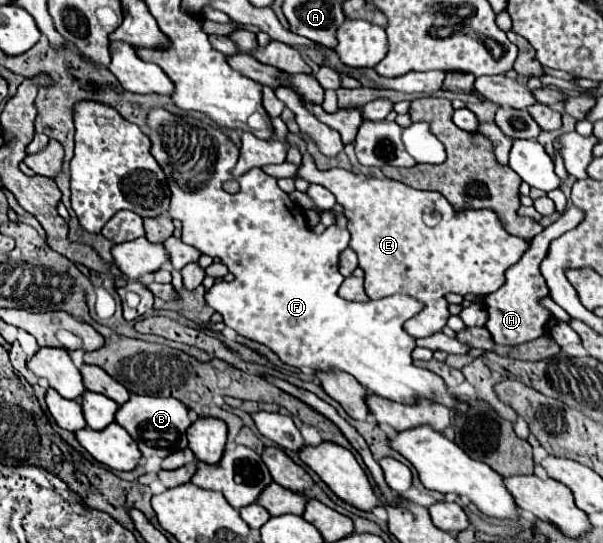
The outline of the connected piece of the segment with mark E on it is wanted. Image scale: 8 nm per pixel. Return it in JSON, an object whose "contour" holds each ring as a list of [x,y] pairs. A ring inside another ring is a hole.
{"contour":[[[288,134],[286,140],[298,144],[304,156],[300,176],[328,188],[344,208],[342,214],[348,220],[350,248],[356,252],[358,266],[364,270],[366,296],[378,300],[394,292],[404,292],[424,302],[424,310],[404,324],[404,330],[414,338],[426,338],[446,326],[446,296],[450,292],[486,296],[504,286],[504,272],[526,250],[526,240],[508,234],[492,210],[456,212],[436,192],[414,190],[402,182],[378,180],[340,168],[320,172],[306,154],[306,144],[300,136]]]}

